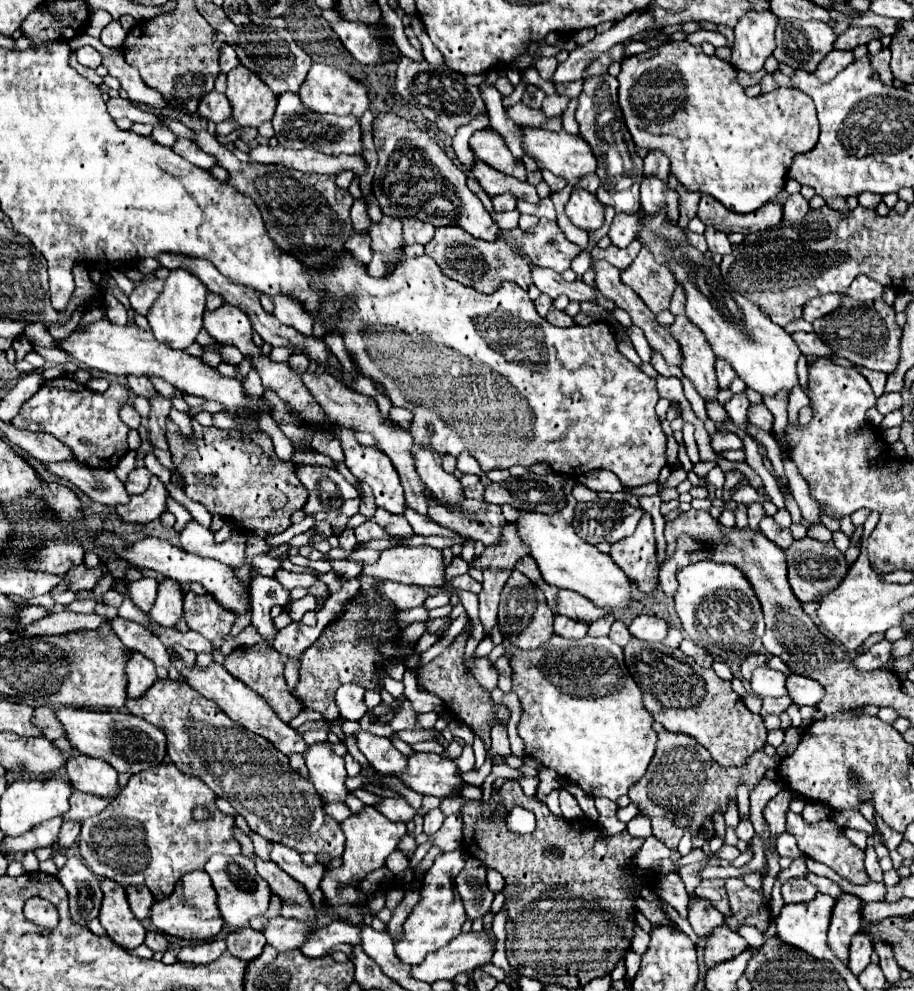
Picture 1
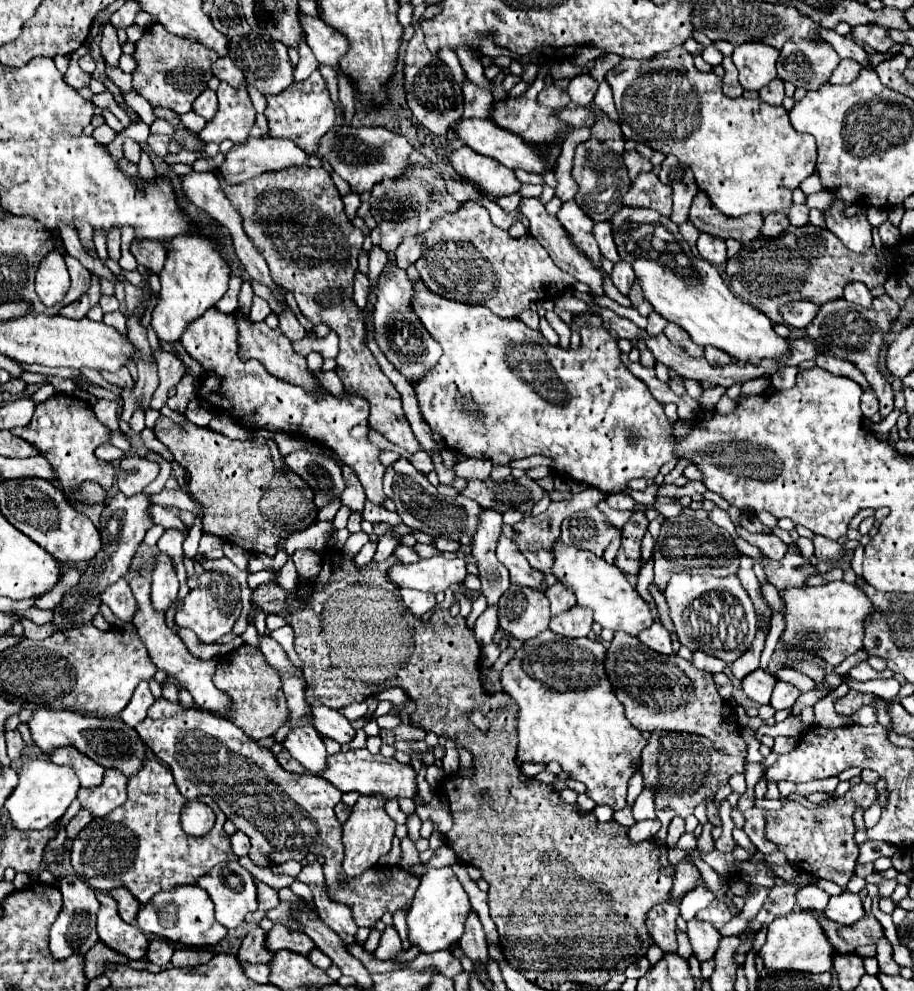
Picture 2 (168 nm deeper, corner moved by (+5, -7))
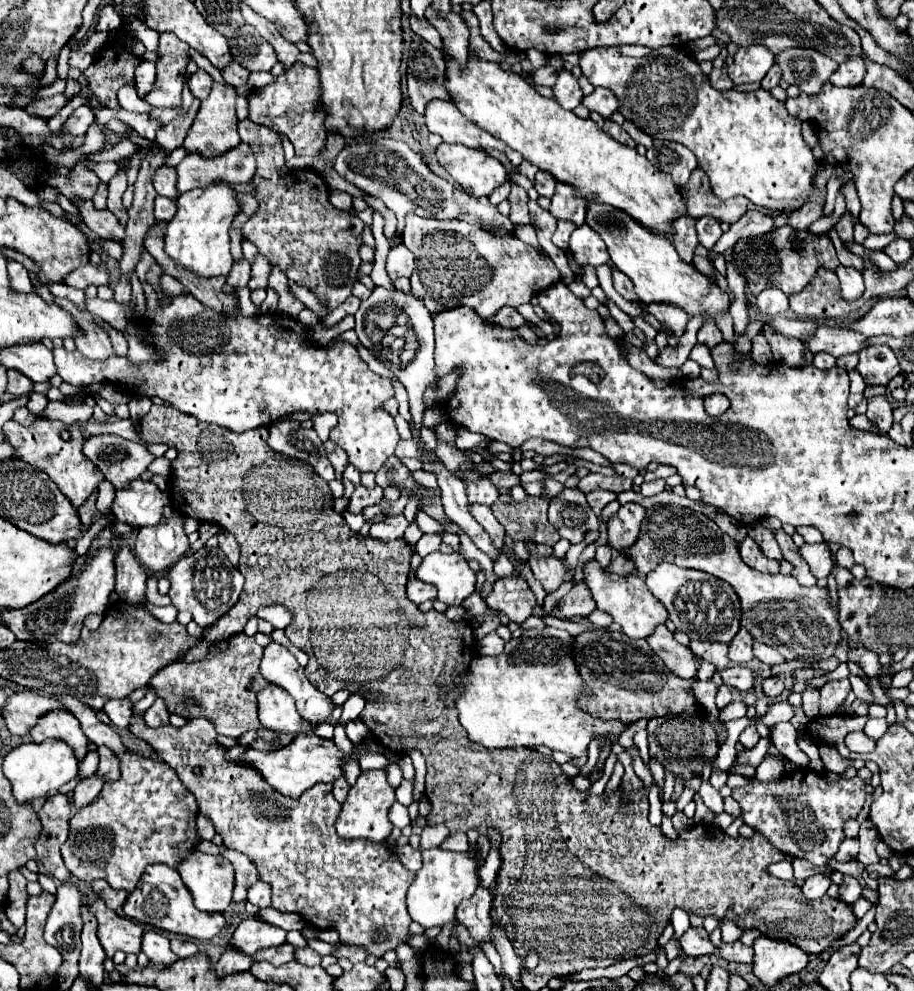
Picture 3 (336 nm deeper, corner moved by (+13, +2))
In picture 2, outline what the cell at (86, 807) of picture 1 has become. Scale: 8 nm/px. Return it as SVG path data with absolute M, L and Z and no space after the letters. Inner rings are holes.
M105 769L101 785L93 789L79 789L77 799L85 809L95 817L111 813L115 807L121 807L127 799L127 777L121 771Z

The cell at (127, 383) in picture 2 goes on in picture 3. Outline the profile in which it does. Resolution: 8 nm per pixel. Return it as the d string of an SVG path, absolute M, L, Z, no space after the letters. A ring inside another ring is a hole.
M57 298L57 304L61 308L65 308L65 310L69 310L73 314L73 318L77 320L77 324L81 326L81 330L83 330L83 334L75 338L77 350L81 354L85 354L91 360L103 360L103 358L109 358L109 354L113 354L113 346L111 346L109 336L95 324L91 314L79 312L77 306L73 302L69 302L69 300Z

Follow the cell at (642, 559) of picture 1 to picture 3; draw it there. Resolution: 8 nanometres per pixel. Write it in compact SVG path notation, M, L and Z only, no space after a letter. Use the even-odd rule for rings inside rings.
M623 504L619 512L609 520L609 546L613 550L625 550L625 546L633 546L639 534L641 520L645 516L645 508L639 504Z

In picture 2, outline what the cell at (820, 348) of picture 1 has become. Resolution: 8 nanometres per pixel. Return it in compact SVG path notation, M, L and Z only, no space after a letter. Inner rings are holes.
M821 353L821 355L815 359L815 363L817 363L821 369L829 371L831 375L849 377L849 379L857 381L863 389L869 389L869 383L867 383L867 379L865 379L865 375L863 375L853 363L847 363L847 361L839 359L839 357L833 357L833 355L829 355L829 353Z

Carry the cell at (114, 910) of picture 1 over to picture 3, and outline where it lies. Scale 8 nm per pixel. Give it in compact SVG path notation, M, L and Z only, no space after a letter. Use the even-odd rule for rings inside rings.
M91 898L87 902L89 912L97 918L99 928L99 940L105 950L105 954L111 958L117 950L123 952L141 952L141 938L143 938L143 926L139 922L129 920L127 916L119 916L107 906L103 906L101 898Z

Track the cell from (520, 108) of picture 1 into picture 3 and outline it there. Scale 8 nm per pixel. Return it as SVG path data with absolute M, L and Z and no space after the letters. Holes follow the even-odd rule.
M595 88L589 96L585 96L581 100L581 104L591 110L591 112L599 112L603 118L609 118L613 112L617 112L619 108L619 102L617 98L613 96L611 90L607 88Z

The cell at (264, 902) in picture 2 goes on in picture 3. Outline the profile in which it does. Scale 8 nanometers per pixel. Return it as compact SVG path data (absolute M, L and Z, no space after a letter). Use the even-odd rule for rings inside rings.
M225 850L221 856L231 860L233 866L235 866L235 892L233 892L233 900L235 902L245 902L249 886L259 880L253 862L245 854L235 852L235 850Z

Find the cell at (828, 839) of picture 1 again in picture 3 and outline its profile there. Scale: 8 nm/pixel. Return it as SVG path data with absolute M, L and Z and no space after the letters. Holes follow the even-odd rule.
M799 768L795 774L785 774L777 782L753 780L751 786L735 788L731 796L743 808L743 822L761 832L783 854L805 858L815 866L827 866L827 862L837 854L839 844L845 840L845 822L861 812L871 794L873 786L859 776L827 782L813 770Z

